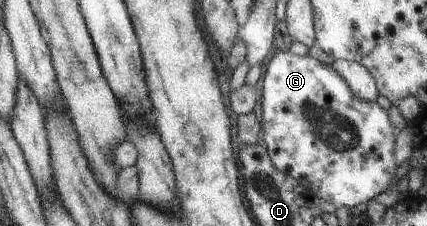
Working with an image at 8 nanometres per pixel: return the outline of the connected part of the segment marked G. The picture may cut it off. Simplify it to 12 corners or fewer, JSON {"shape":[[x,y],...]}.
{"shape":[[278,50],[274,166],[336,207],[395,177],[398,131],[332,65]]}

